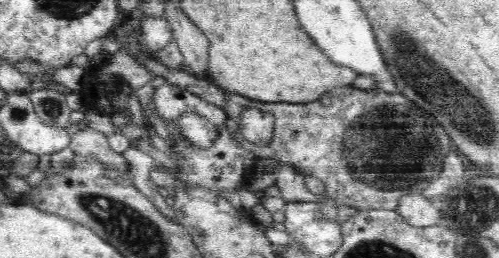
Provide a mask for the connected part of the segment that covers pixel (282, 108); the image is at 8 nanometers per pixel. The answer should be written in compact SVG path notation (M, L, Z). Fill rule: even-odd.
M141 56L135 59L164 82L177 85L222 108L227 115L226 127L246 151L258 158L271 157L287 163L302 175L323 181L329 203L338 208L349 206L359 211L397 211L403 195L420 194L422 189L432 185L444 165L444 155L448 153L448 135L444 129L398 91L363 91L350 85L333 88L318 101L306 104L267 103L226 92L187 70L172 71L155 57L152 60ZM244 108L260 109L274 116L275 137L268 146L254 145L242 137L238 118Z

